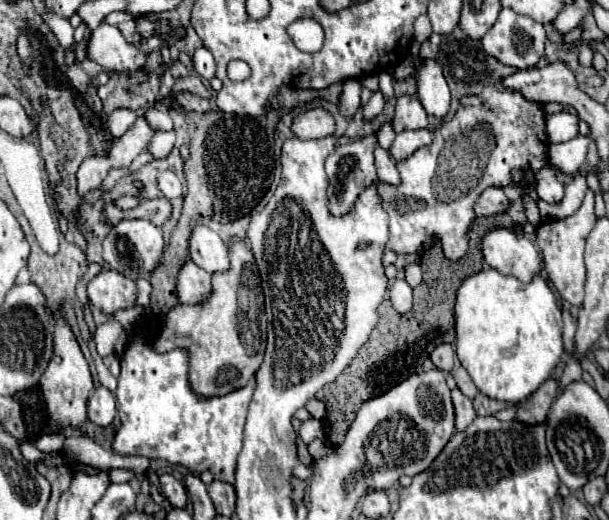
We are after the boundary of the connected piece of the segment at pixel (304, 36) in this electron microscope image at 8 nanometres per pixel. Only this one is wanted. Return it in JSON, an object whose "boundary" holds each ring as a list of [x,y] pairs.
{"boundary":[[[313,18],[295,20],[293,24],[289,24],[287,32],[295,46],[303,52],[317,52],[323,46],[323,28]]]}

